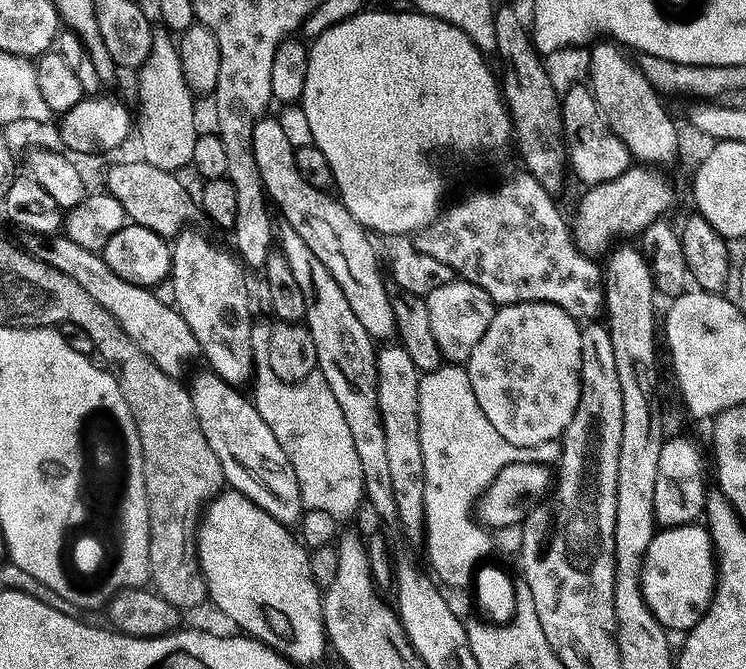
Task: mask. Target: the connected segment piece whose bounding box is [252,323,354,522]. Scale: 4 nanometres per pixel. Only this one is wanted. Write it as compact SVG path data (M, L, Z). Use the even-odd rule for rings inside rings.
M267 323L253 327L253 358L255 360L254 403L258 414L266 418L266 426L274 430L274 438L282 442L294 474L298 474L298 486L309 512L322 510L337 522L353 519L348 513L348 444L354 444L349 424L334 398L333 391L319 374L311 376L300 384L287 384L278 379L270 370L268 361Z

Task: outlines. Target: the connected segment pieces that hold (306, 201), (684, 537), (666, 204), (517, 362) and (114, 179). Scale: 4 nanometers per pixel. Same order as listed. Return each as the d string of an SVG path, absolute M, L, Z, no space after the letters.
M265 118L257 122L252 149L258 162L258 170L262 174L264 191L268 193L269 201L275 207L276 204L280 207L283 221L298 232L299 237L314 250L315 257L334 276L334 281L338 282L338 286L346 294L355 317L362 322L372 339L376 342L391 341L397 335L394 306L385 273L384 276L380 273L380 260L376 257L375 246L372 245L373 237L335 195L329 194L325 189L315 188L300 173L296 161L297 148L290 146L279 119Z
M699 523L657 531L644 555L641 590L646 606L669 633L687 634L710 610L716 593L716 548L707 527Z
M634 166L614 182L593 184L576 208L576 221L571 221L572 238L582 255L600 258L623 236L640 238L656 220L667 217L676 200L676 188L656 166Z
M509 304L501 307L497 311L496 317L490 324L490 330L486 332L485 338L475 347L474 354L468 360L466 365L470 374L470 382L474 389L474 396L478 404L482 406L482 412L486 418L490 419L490 424L494 426L498 434L506 439L512 446L519 448L537 448L546 442L560 440L566 434L570 422L574 422L574 414L578 414L580 405L580 395L582 386L580 385L580 375L582 374L582 324L581 321L575 320L566 310L562 310L553 304Z
M143 162L137 164L116 164L106 172L106 192L122 204L127 219L133 225L152 230L165 238L175 238L189 227L188 224L198 216L198 204L188 193L181 177L174 172L163 172L158 166Z

